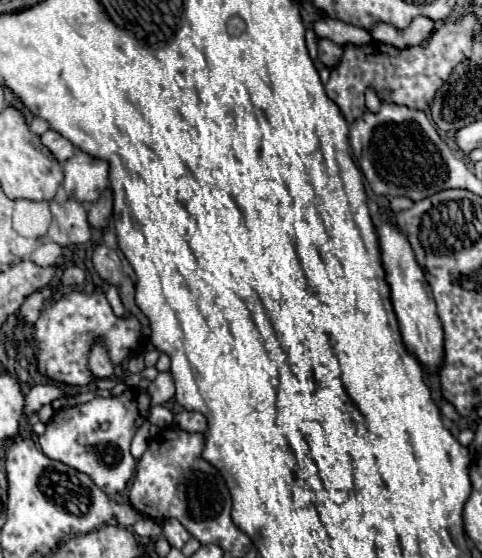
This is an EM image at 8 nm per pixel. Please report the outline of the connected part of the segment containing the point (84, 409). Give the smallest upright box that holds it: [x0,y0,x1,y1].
[39,389,151,493]

